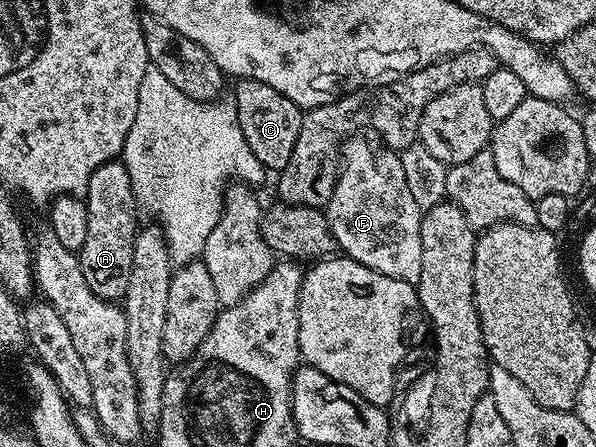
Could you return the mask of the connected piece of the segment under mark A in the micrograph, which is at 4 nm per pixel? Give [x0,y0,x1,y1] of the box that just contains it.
[79,159,139,302]

